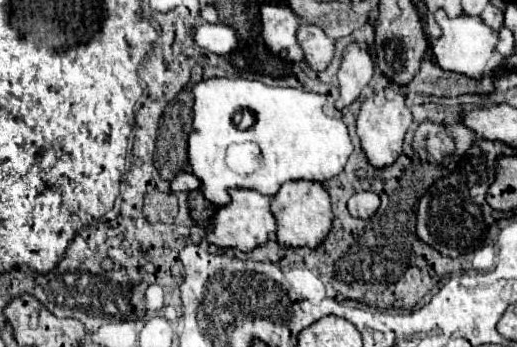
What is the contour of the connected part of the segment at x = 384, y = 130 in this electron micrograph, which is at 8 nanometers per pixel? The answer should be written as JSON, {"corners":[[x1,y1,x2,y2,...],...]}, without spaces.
{"corners":[[387,87,381,93,373,93,363,101,361,111,357,115,357,135,373,167,379,167,379,169,387,167,401,155,403,137,411,123,413,123,411,109,405,105,405,97,393,87]]}

